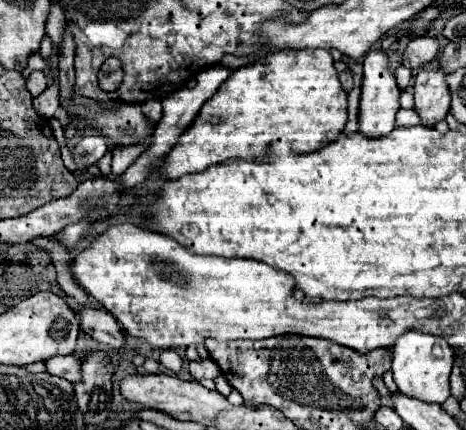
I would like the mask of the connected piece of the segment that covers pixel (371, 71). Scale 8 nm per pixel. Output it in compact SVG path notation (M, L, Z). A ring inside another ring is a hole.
M373 48L365 56L365 72L363 72L361 90L363 92L361 92L361 106L359 106L359 132L363 132L363 136L371 136L371 138L387 136L395 128L395 114L401 108L399 106L401 90L397 88L395 76L389 70L387 54L381 48Z

